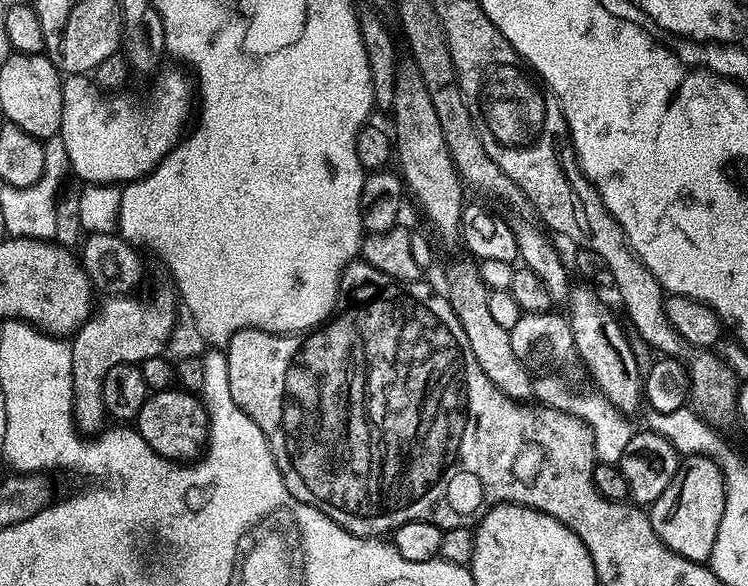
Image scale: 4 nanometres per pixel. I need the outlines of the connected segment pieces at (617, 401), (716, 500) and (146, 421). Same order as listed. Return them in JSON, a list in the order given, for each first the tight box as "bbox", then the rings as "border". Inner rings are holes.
[{"bbox":[566,287,644,414],"border":[[[573,287],[566,306],[572,326],[572,347],[575,355],[588,367],[587,375],[596,389],[623,414],[631,414],[644,404],[644,377],[642,364],[636,361],[636,352],[628,341],[629,333],[620,329],[615,316],[588,288]]]},{"bbox":[650,456,725,562],"border":[[[685,456],[670,486],[662,490],[662,498],[650,505],[654,534],[658,534],[660,541],[682,558],[697,562],[711,561],[725,506],[724,472],[720,465],[709,456]]]},{"bbox":[134,388,208,461],"border":[[[180,388],[164,389],[149,393],[136,416],[134,426],[159,456],[179,461],[195,457],[207,439],[208,415],[201,401],[193,394]]]}]

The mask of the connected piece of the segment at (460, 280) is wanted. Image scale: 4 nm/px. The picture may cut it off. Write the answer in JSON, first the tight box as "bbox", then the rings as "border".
{"bbox":[446,271,533,402],"border":[[[479,271],[456,272],[448,280],[446,295],[458,322],[462,322],[462,330],[466,330],[466,339],[470,342],[470,350],[474,350],[474,359],[482,366],[482,374],[514,401],[528,402],[533,399],[533,373],[525,368],[514,354],[514,346],[510,346],[508,329],[502,327],[492,316],[488,305],[490,289],[482,282]]]}

